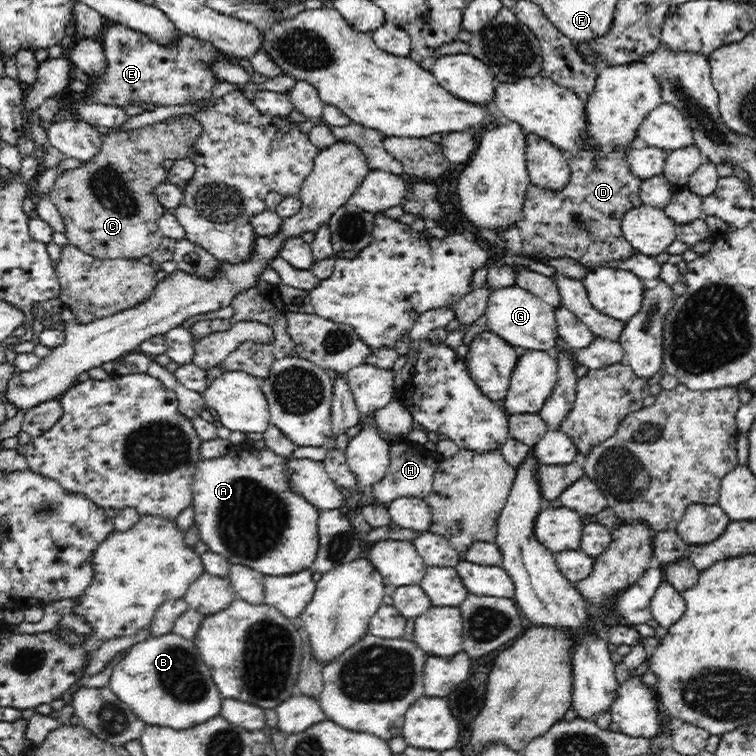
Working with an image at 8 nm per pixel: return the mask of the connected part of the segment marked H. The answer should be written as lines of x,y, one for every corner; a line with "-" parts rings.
395,442
393,446
392,443
390,449
390,464
386,476
370,488
376,503
387,506
390,502
400,497
418,497
423,499
427,497
432,490
432,482
439,461
440,458
435,452
424,452
424,450
418,450
418,448
414,448
414,446
395,444

